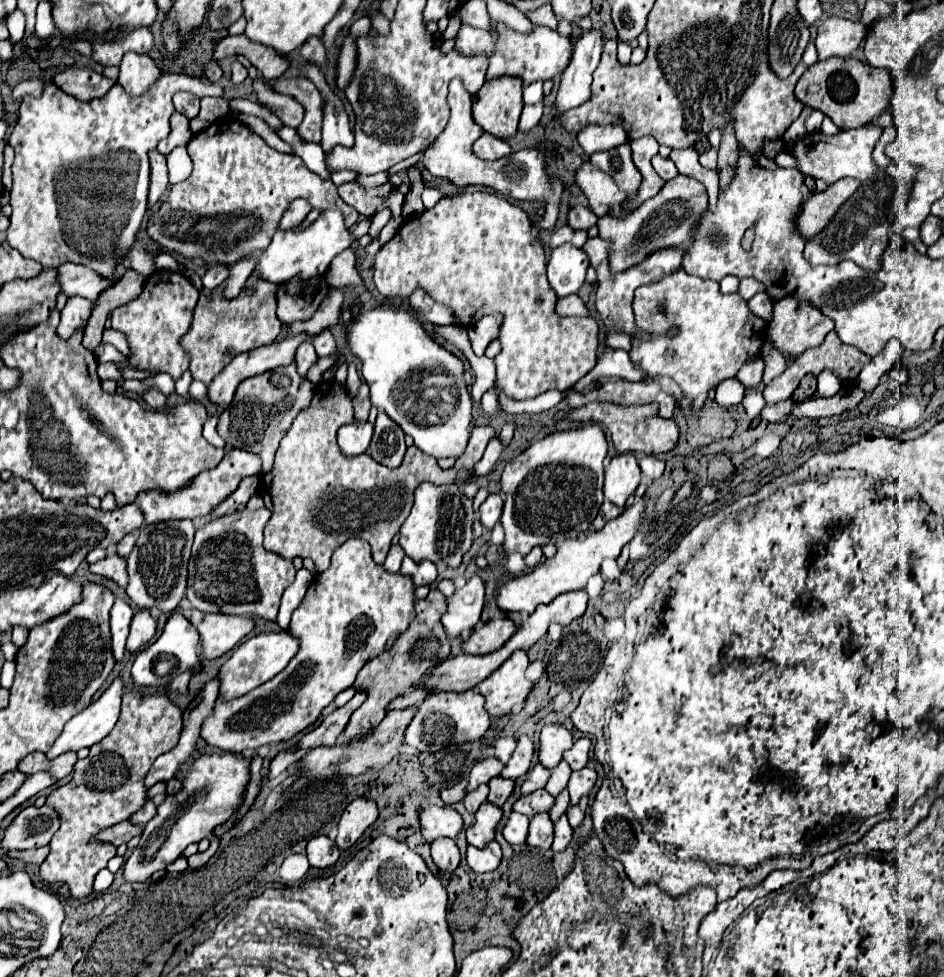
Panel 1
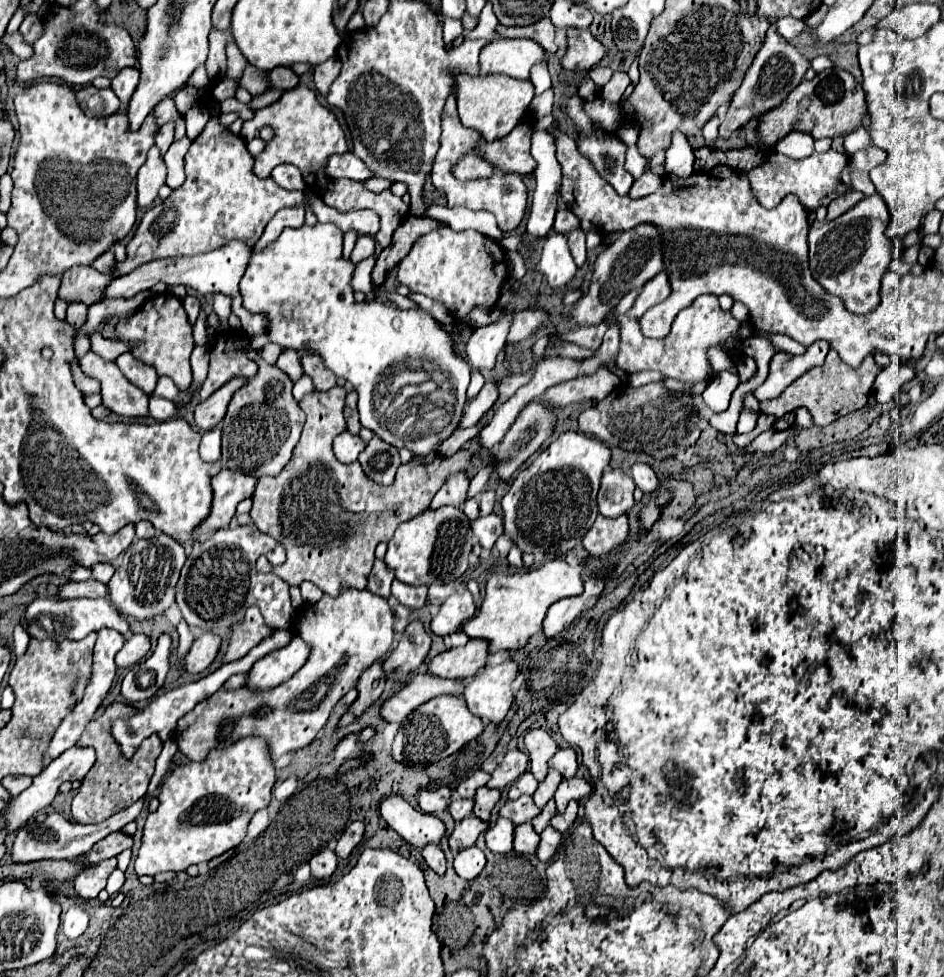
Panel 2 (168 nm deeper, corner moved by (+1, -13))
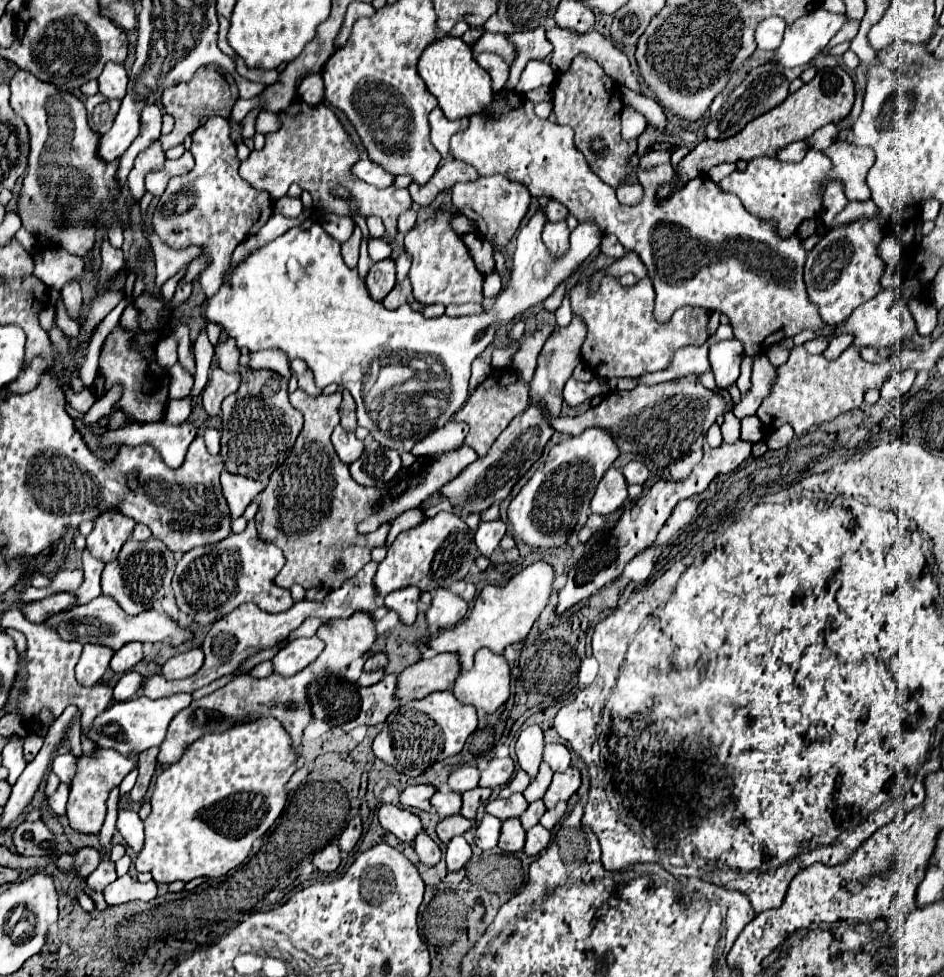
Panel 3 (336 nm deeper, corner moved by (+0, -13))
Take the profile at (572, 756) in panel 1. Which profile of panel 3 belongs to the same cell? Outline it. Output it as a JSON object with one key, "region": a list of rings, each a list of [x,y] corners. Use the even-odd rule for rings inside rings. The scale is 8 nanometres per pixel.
{"region":[[[548,743],[544,747],[544,761],[552,767],[552,771],[562,771],[570,767],[570,751],[564,745]]]}

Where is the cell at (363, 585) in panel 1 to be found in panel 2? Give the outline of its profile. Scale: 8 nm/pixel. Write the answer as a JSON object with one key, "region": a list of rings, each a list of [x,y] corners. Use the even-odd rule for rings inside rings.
{"region":[[[345,587],[337,597],[323,595],[317,603],[305,603],[297,609],[297,619],[295,619],[295,629],[297,637],[301,637],[309,647],[311,655],[307,663],[285,683],[277,685],[277,689],[269,693],[249,693],[249,689],[241,687],[235,691],[217,691],[205,701],[201,701],[193,713],[181,717],[177,723],[177,733],[175,741],[179,745],[179,751],[183,751],[191,761],[205,761],[211,749],[223,749],[233,743],[237,743],[243,737],[261,737],[269,745],[271,759],[279,759],[287,751],[297,751],[313,743],[321,727],[327,723],[333,707],[337,701],[357,685],[361,673],[379,661],[385,653],[389,653],[393,639],[395,639],[395,611],[389,605],[385,597],[379,597],[371,593],[369,589],[355,589],[355,587]]]}

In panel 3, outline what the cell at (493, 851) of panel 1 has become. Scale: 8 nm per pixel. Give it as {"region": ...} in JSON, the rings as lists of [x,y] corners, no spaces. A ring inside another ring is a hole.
{"region":[[[462,835],[452,837],[446,849],[448,849],[446,851],[446,863],[448,863],[450,871],[462,869],[470,861],[470,857],[472,857],[472,847],[466,843],[466,839]]]}

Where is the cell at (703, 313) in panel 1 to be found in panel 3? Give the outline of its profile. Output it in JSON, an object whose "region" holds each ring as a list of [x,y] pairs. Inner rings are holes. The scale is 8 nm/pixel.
{"region":[[[604,275],[598,291],[590,293],[590,279],[582,279],[572,287],[572,309],[588,329],[582,343],[582,363],[602,379],[640,377],[652,371],[664,371],[676,349],[686,345],[704,345],[708,339],[708,309],[682,307],[668,323],[658,323],[652,317],[655,293],[650,279],[644,277],[632,287],[624,287],[616,277]]]}

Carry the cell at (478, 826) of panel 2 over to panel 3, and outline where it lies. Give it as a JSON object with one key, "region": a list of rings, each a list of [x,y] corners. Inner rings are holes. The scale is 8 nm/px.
{"region":[[[452,815],[452,817],[444,817],[438,821],[436,825],[436,835],[442,843],[450,841],[450,837],[462,835],[464,831],[468,831],[474,825],[472,819],[462,819],[460,815]]]}

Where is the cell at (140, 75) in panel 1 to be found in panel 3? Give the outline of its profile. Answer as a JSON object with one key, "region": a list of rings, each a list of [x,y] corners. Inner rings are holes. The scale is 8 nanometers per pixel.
{"region":[[[106,63],[104,71],[98,77],[98,91],[106,99],[122,99],[126,93],[128,85],[128,75],[126,69],[120,63]]]}

